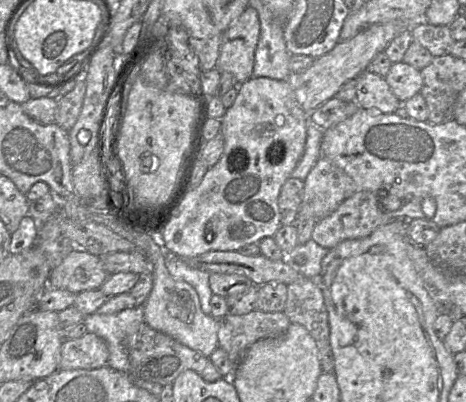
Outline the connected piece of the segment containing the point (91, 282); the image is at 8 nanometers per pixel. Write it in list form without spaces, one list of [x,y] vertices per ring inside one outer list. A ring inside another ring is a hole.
[[[78,248],[69,252],[52,269],[48,278],[48,288],[67,290],[77,294],[99,289],[109,275],[103,268],[99,256]]]

